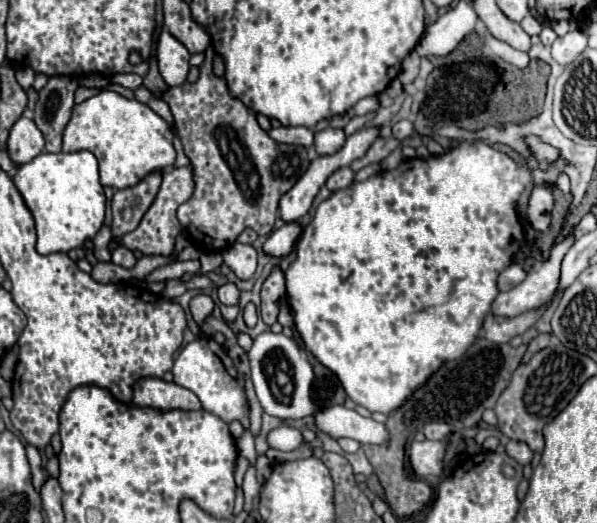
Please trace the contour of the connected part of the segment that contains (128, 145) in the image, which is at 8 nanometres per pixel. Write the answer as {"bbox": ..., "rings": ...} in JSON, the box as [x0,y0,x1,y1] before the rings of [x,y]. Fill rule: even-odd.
{"bbox":[62,90,176,188],"rings":[[[100,90],[96,96],[74,106],[72,118],[64,130],[62,150],[64,152],[76,152],[76,150],[92,152],[100,164],[100,184],[102,186],[130,188],[130,186],[138,184],[142,178],[146,178],[148,174],[164,172],[174,166],[176,152],[172,146],[172,138],[174,138],[174,134],[172,134],[170,126],[166,124],[166,120],[162,120],[146,104],[142,104],[138,100],[126,100],[124,96],[120,96],[118,92],[112,92],[112,90]]]}

